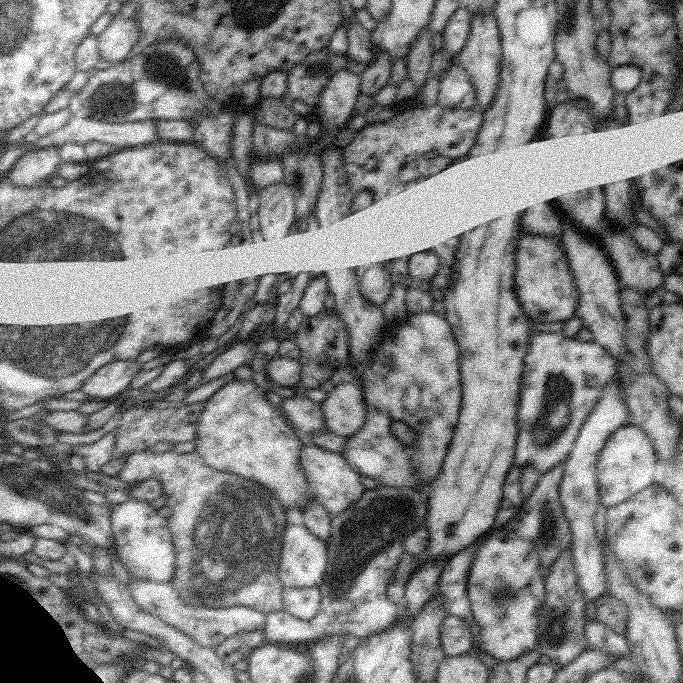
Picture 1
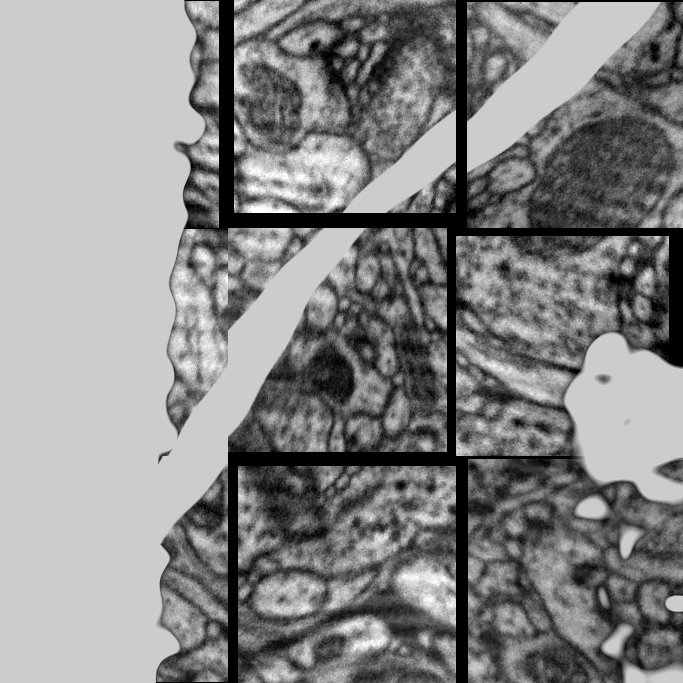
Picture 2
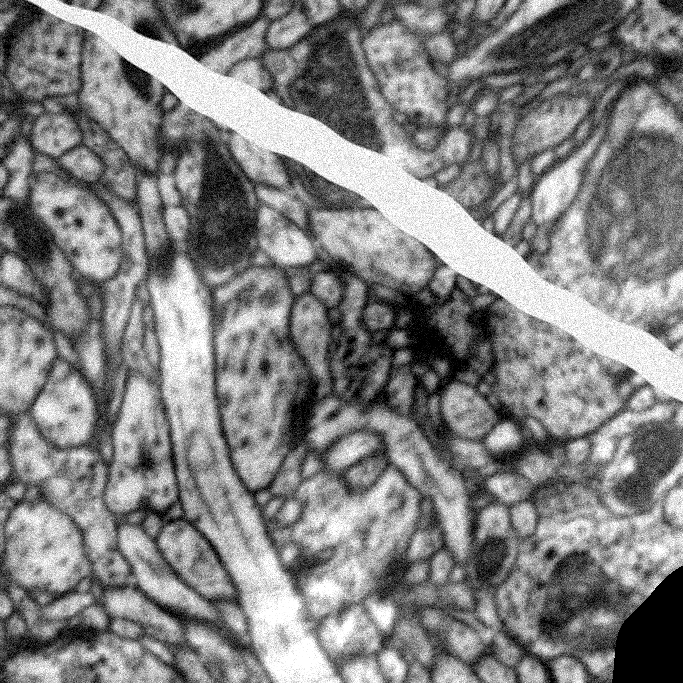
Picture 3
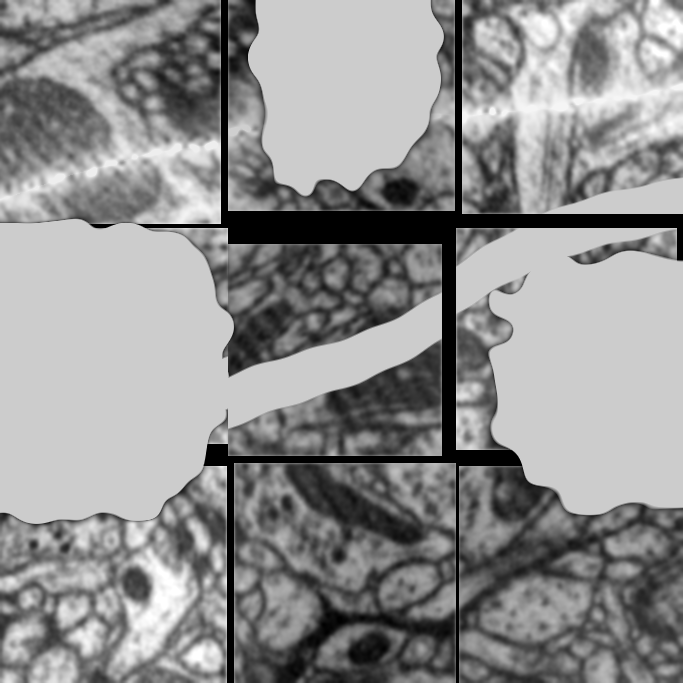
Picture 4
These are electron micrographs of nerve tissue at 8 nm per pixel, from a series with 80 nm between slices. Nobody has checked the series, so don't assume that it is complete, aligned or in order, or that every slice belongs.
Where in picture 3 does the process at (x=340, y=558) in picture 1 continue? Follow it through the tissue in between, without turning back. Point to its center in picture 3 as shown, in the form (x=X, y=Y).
(x=215, y=189)

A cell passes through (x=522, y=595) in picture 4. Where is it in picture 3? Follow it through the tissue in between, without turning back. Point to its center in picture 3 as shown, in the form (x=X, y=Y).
(x=42, y=548)

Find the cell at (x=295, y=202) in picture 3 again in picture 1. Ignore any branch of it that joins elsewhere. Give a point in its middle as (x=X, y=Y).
(x=316, y=519)

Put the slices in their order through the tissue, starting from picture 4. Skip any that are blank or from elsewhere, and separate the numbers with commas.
4, 2, 1, 3

